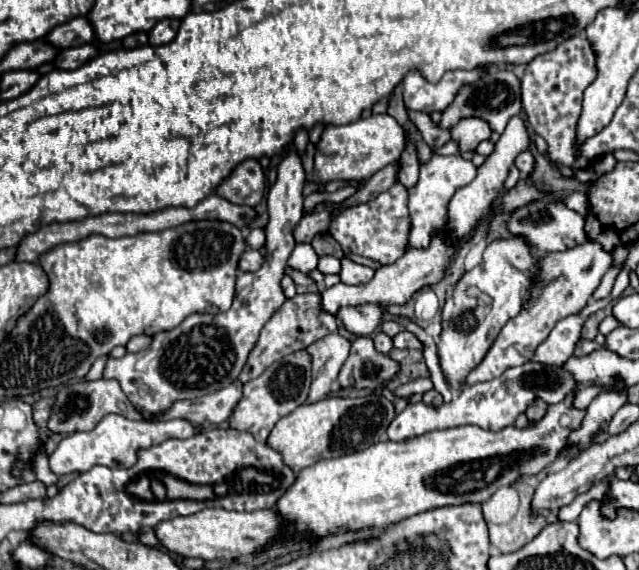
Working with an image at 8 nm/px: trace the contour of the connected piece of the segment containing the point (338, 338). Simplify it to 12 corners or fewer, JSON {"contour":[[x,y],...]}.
{"contour":[[330,333],[308,345],[312,389],[326,397],[348,357],[350,341]]}

